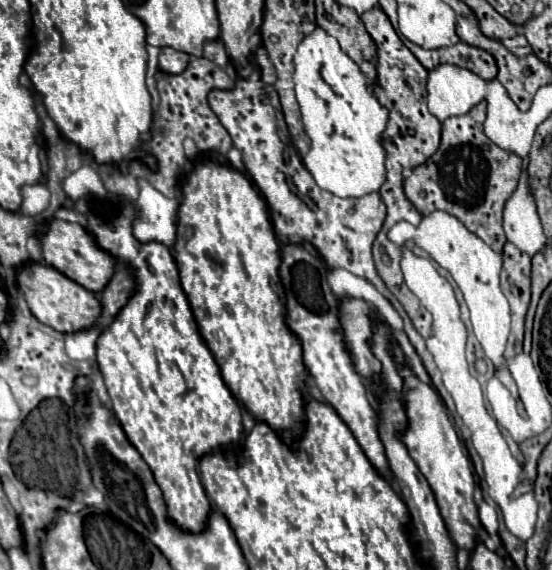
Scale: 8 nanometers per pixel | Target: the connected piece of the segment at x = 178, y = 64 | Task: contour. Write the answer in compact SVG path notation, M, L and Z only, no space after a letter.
M163 48L159 54L159 70L165 74L181 74L187 68L189 56L175 52L173 48Z

